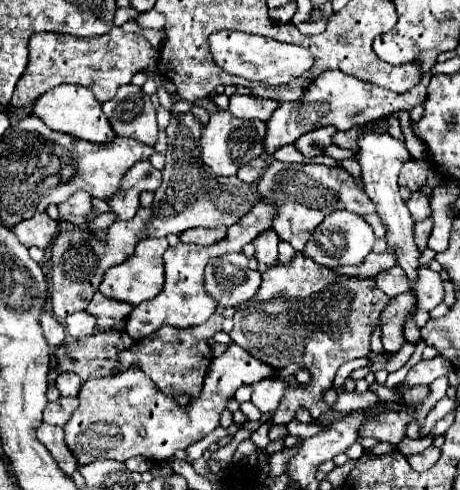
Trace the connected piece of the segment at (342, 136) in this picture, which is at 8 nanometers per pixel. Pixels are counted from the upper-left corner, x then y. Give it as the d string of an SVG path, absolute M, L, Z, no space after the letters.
M352 127L352 129L348 129L348 131L338 131L338 133L334 135L334 143L336 143L338 147L356 151L356 137L362 135L364 129L366 129L366 127Z

